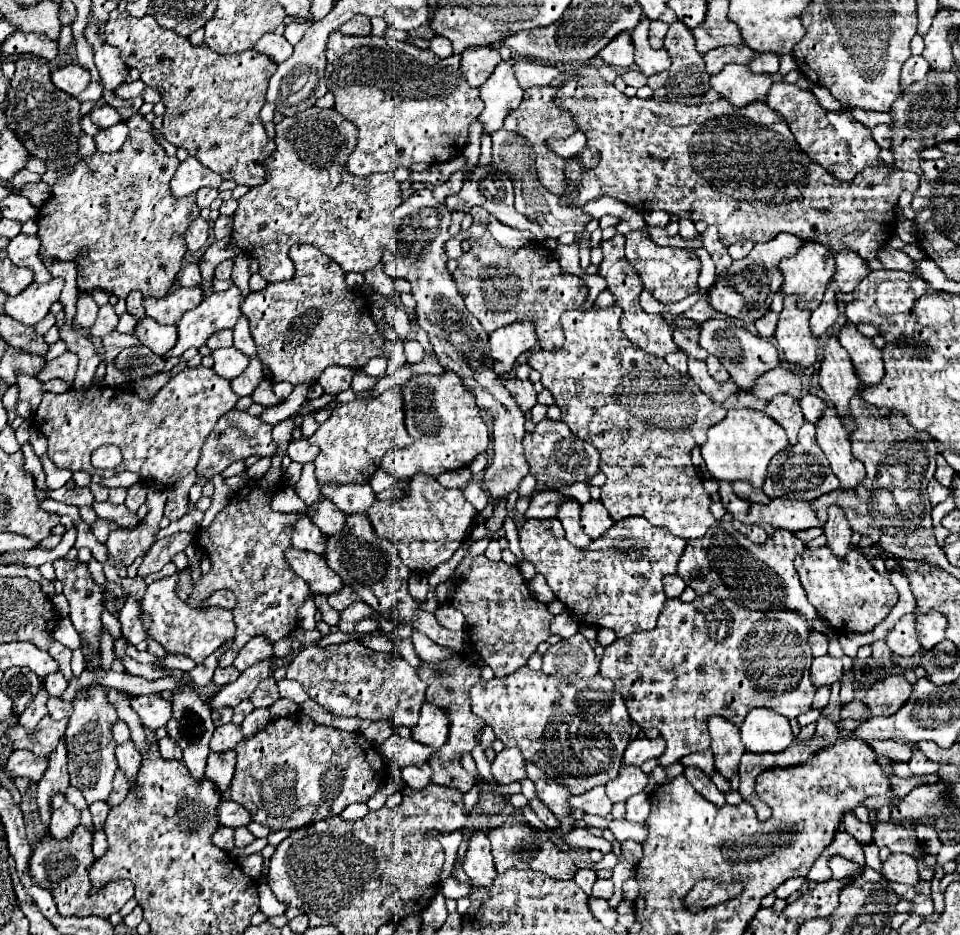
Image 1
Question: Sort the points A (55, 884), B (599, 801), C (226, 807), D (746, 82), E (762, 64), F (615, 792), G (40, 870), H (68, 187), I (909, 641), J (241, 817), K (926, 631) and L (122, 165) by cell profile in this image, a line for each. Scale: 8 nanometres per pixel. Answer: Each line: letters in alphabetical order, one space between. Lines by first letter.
A G
B
C J
D
E
F
H L
I
K

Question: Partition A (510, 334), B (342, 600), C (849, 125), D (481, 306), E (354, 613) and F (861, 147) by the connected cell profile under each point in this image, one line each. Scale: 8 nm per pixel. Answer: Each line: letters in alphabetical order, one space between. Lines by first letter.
A
B
C F
D
E

